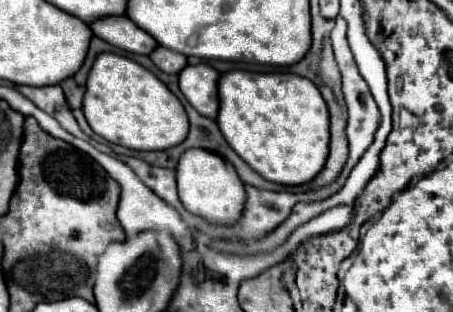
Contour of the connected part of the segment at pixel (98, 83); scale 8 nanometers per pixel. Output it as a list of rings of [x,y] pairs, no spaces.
[[[113,52],[99,54],[89,72],[83,114],[95,134],[137,152],[169,150],[189,134],[187,112],[179,98],[153,72]]]

